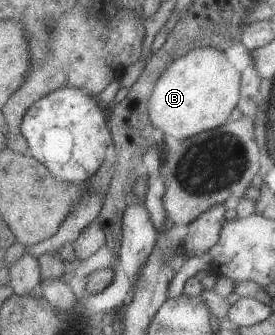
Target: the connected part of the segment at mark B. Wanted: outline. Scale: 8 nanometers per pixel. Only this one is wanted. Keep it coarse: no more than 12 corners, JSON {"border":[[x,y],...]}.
{"border":[[242,42],[196,48],[163,71],[148,115],[182,141],[230,121]]}

